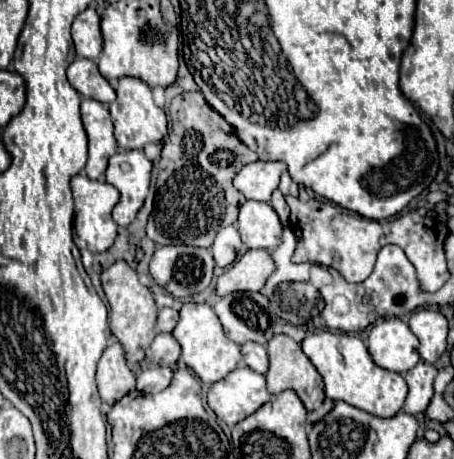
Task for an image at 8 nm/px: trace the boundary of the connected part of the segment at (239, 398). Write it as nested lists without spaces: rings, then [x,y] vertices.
[[[241,364],[223,380],[209,388],[207,404],[229,428],[253,414],[259,406],[271,400],[265,388],[265,376]]]

